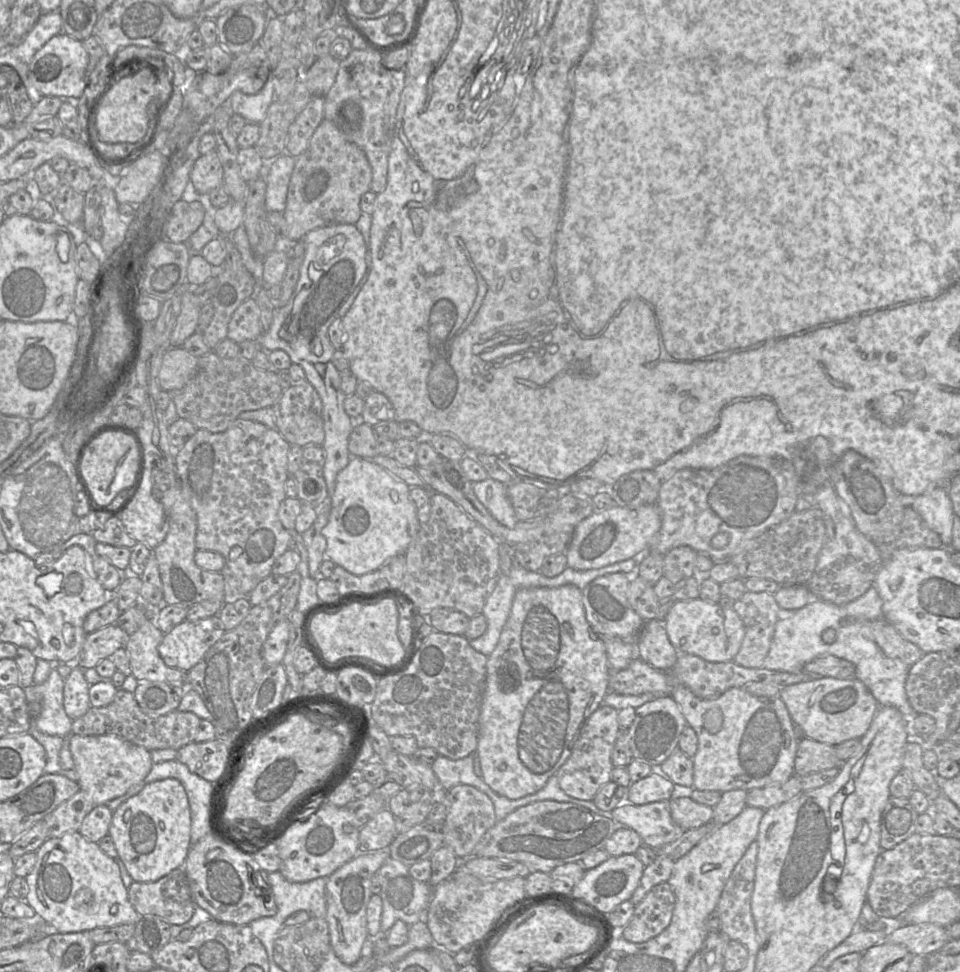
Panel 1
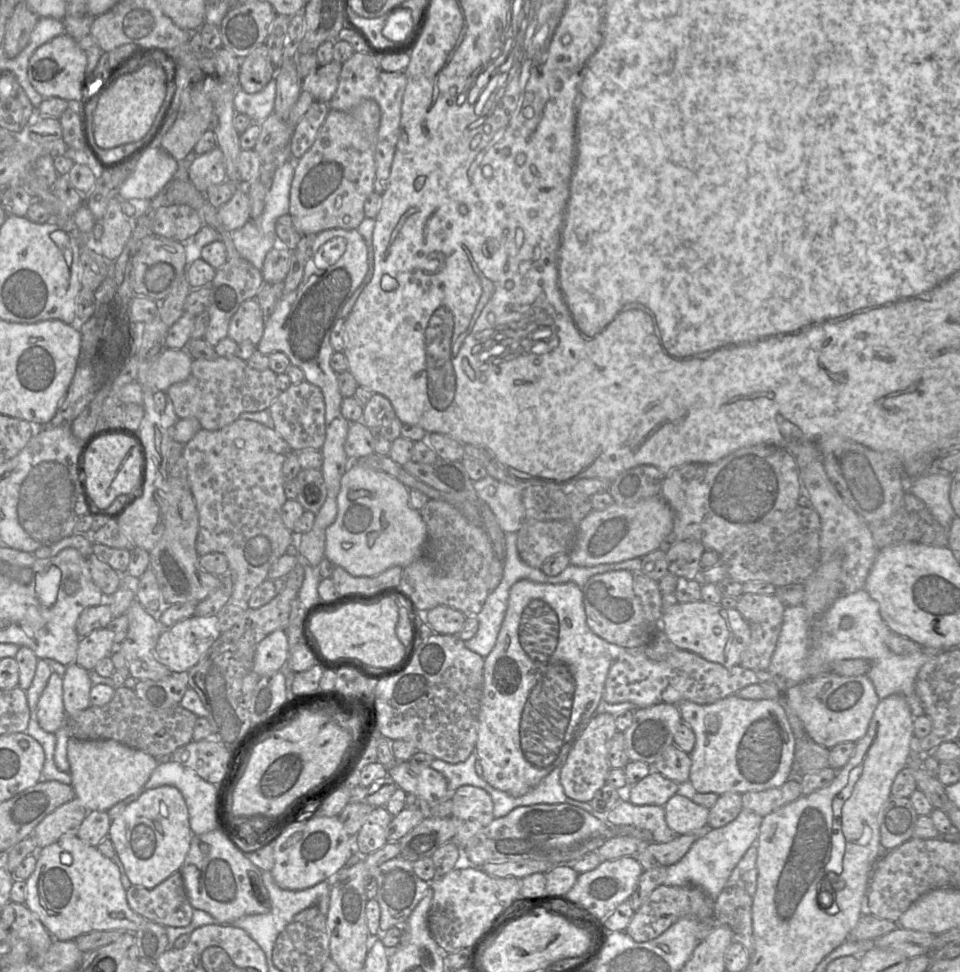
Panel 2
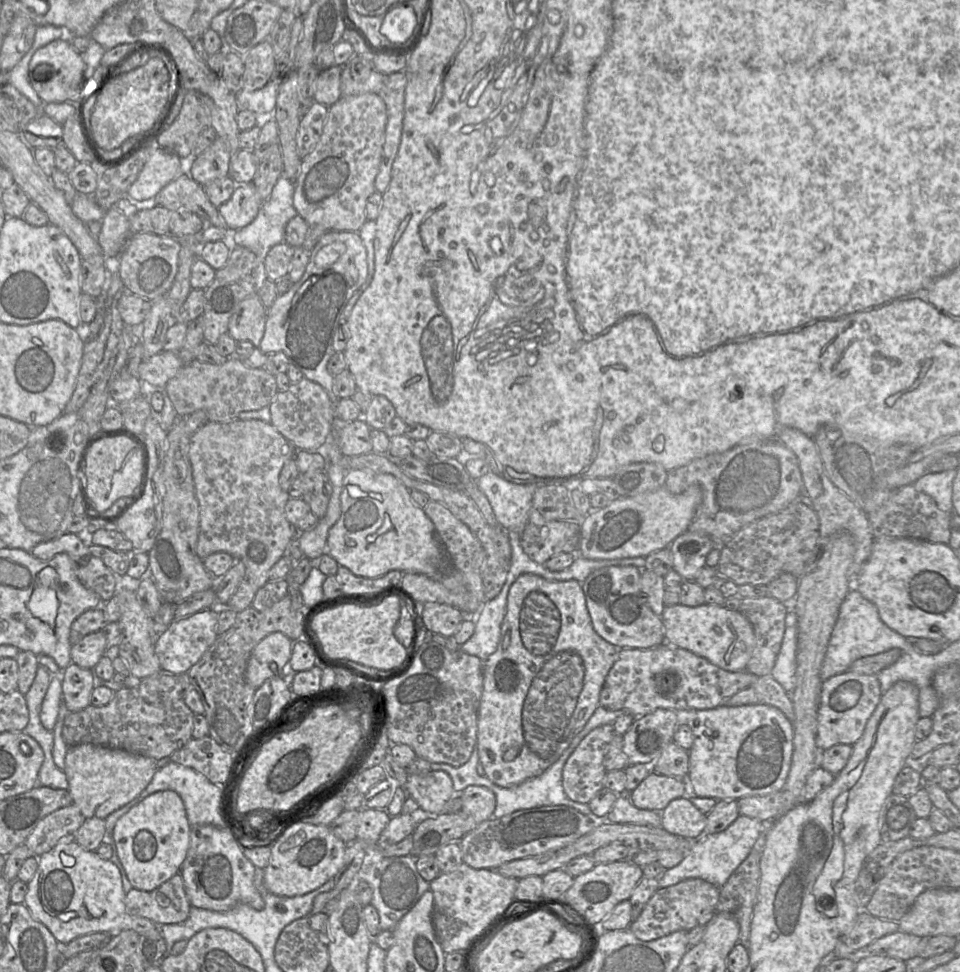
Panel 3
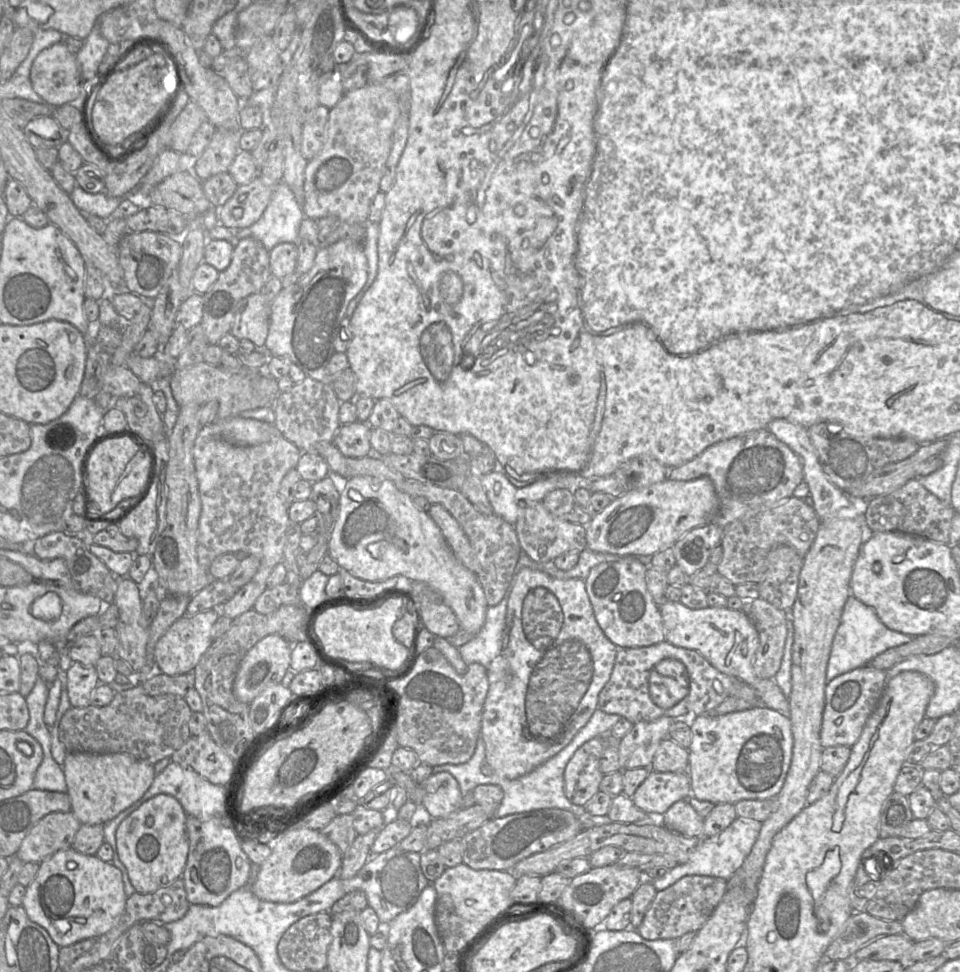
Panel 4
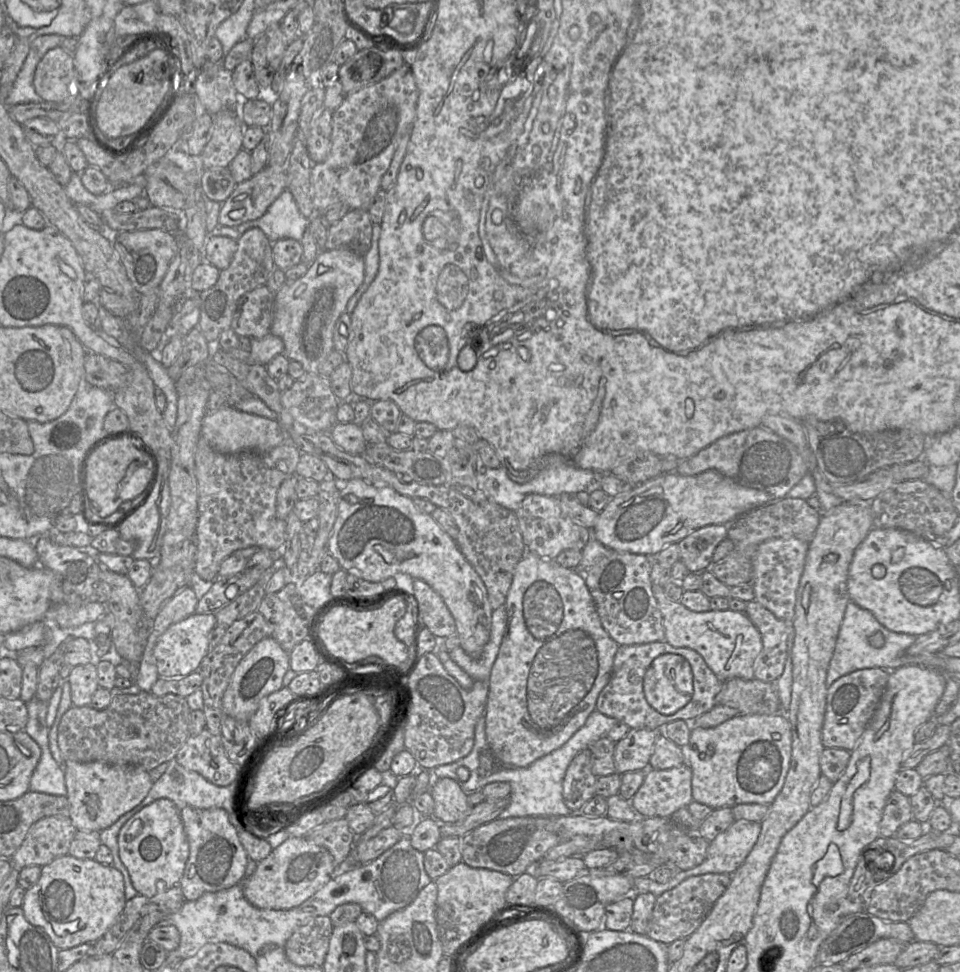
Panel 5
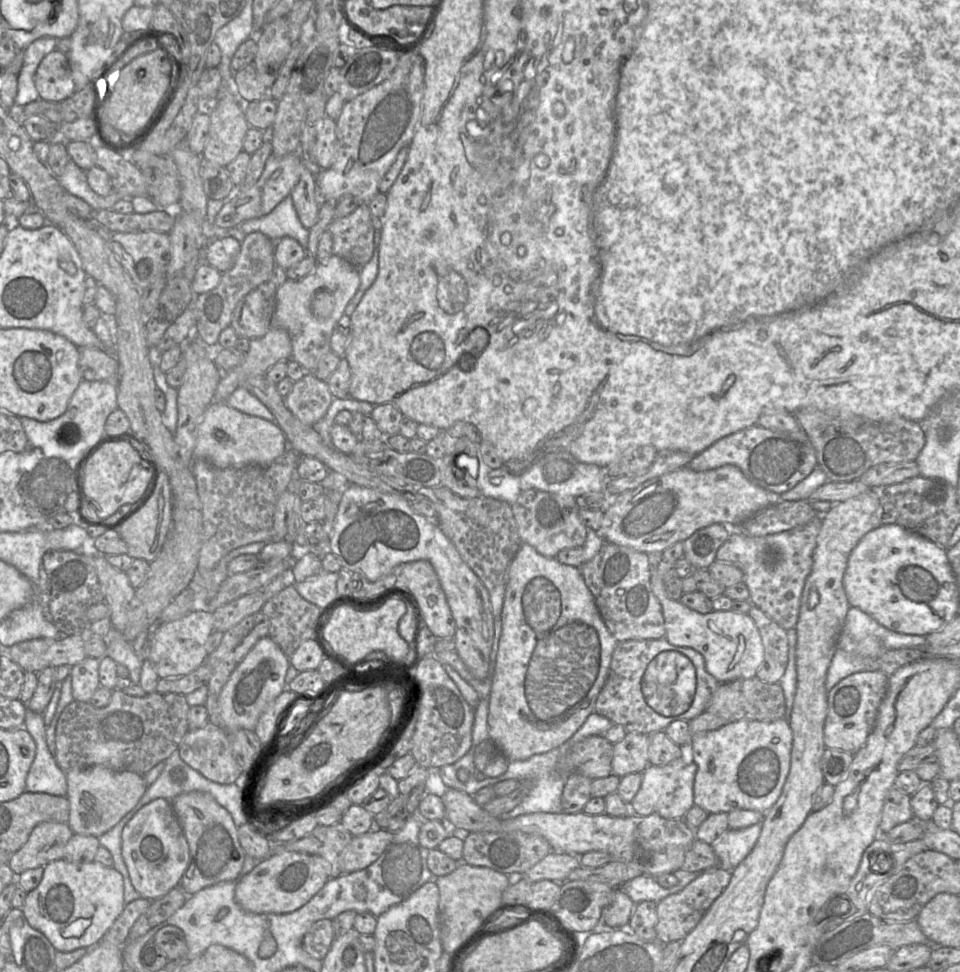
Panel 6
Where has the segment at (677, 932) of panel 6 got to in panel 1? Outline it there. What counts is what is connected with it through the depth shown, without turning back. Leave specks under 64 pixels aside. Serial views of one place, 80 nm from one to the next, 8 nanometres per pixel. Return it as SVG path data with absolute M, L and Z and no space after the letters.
M667 882L655 885L635 906L634 913L620 931L632 943L646 942L662 933L670 924L675 907L675 895Z

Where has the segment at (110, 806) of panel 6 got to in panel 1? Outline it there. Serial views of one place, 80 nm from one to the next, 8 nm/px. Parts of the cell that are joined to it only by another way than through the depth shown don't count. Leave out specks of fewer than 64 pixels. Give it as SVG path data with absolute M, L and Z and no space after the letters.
M70 734L69 749L75 763L80 790L95 806L104 805L124 795L132 786L145 779L154 764L150 751L117 735Z

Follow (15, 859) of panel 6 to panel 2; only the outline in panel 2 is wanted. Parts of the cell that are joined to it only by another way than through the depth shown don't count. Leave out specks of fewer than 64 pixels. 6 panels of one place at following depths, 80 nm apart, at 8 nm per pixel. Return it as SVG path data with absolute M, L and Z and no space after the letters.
M75 797L48 814L32 833L37 851L63 837L77 836L81 824L89 812L92 811L89 811L82 801Z

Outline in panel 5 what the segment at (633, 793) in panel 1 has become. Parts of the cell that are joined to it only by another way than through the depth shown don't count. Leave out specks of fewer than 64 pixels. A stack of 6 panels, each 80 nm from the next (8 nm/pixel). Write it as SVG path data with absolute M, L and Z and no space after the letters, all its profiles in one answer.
M687 763L666 770L647 769L642 785L630 800L638 817L670 816L680 808L688 807L692 798L692 770Z

